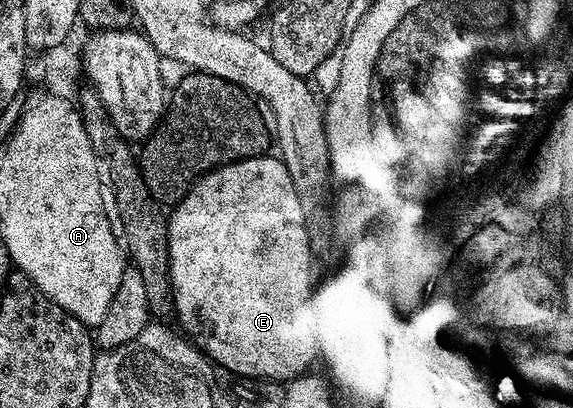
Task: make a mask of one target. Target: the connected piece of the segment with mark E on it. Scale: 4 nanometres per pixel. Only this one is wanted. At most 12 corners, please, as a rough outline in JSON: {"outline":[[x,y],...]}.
{"outline":[[277,156],[168,214],[181,333],[285,384],[316,358],[310,248]]}

